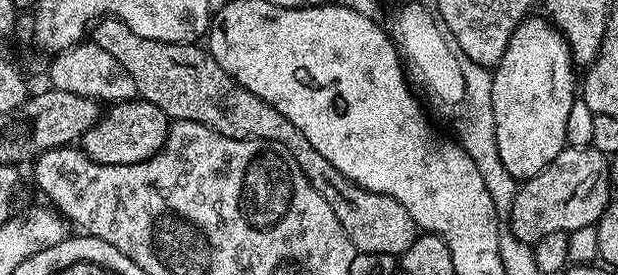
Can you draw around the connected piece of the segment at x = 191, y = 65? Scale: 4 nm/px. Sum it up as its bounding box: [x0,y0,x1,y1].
[93,17,417,259]

